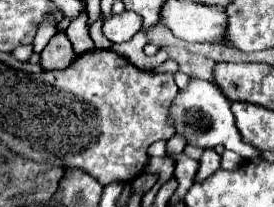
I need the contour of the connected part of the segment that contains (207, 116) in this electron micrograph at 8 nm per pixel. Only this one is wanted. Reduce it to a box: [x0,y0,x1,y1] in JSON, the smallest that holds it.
[172,79,258,159]

